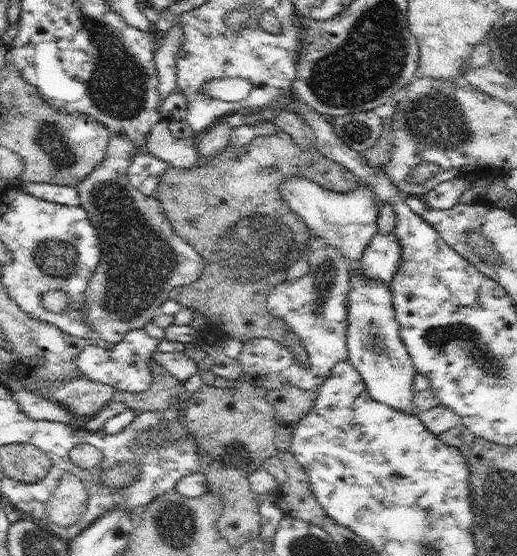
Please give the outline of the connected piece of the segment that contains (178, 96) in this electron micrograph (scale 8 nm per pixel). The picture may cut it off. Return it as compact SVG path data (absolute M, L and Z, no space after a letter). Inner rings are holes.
M177 90L162 101L160 113L169 123L172 135L177 138L195 137L194 130L186 119L188 109L187 97Z

